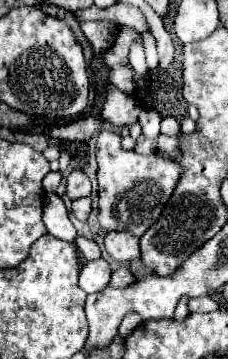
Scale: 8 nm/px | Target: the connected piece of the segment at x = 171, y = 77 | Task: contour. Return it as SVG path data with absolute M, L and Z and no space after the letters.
M176 40L176 54L170 68L148 70L146 76L134 74L136 90L132 98L144 110L156 110L160 116L176 116L178 122L188 116L182 98L182 44Z

